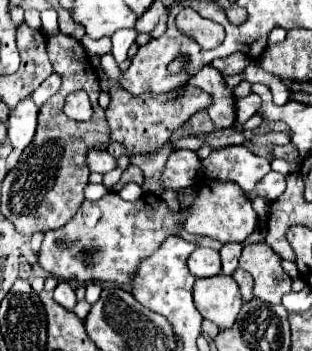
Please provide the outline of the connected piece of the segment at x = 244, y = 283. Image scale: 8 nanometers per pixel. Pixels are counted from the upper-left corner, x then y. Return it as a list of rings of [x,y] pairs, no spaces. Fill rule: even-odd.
[[[237,268],[237,270],[233,272],[233,278],[235,278],[235,282],[237,282],[239,288],[241,288],[243,300],[249,302],[249,300],[253,298],[253,276],[251,276],[251,274],[245,274],[245,270]]]

